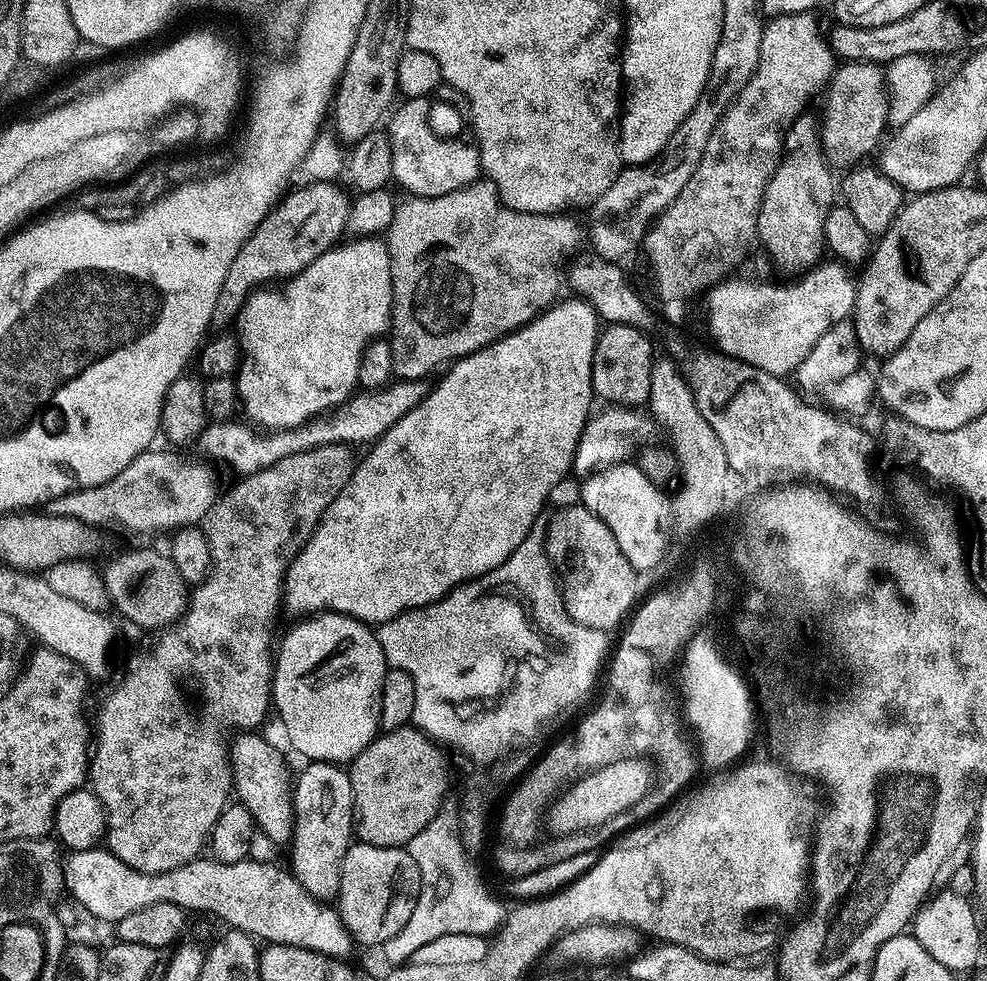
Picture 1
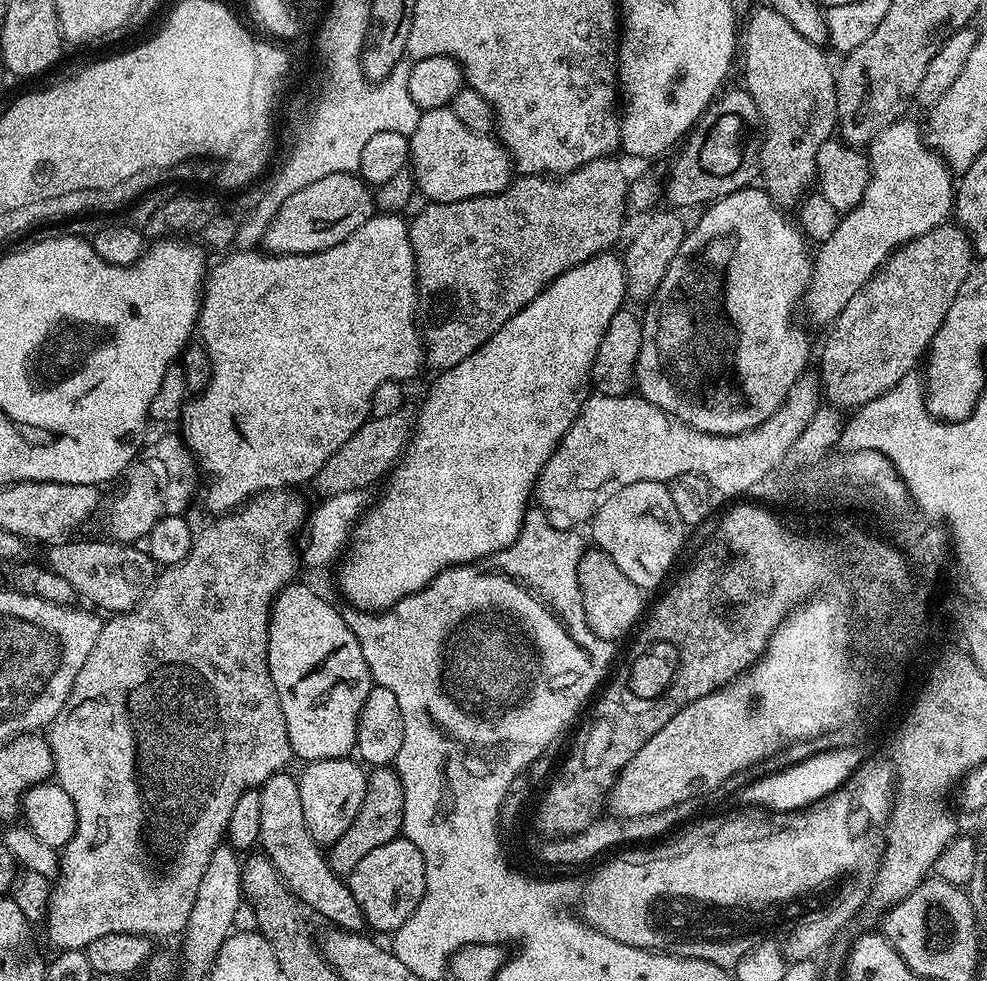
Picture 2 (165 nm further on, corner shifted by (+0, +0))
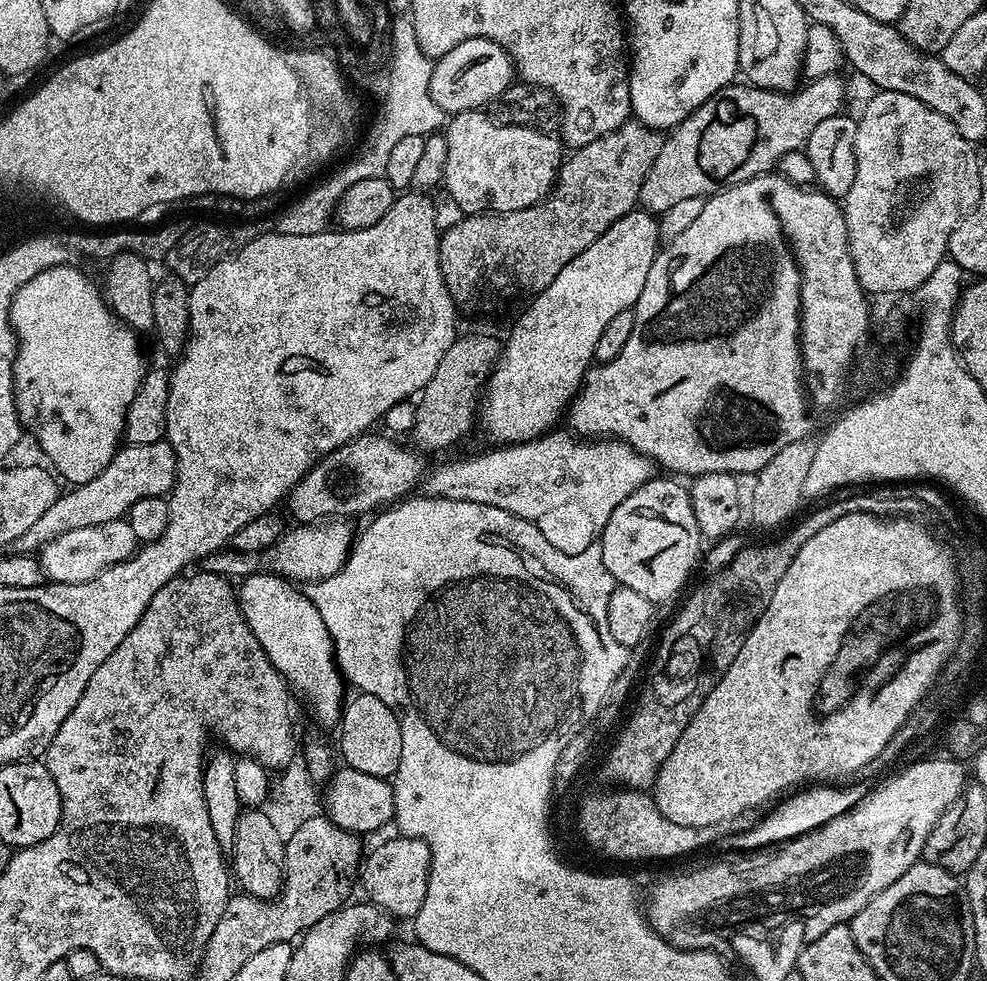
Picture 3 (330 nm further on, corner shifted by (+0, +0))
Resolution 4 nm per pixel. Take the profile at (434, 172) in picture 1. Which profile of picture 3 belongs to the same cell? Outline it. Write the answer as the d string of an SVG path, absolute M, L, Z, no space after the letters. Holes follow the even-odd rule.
M480 110L457 112L447 121L443 133L446 138L446 170L442 184L454 196L464 214L522 210L526 206L534 206L551 192L556 177L560 174L562 144L559 139L551 140L540 130L539 127L527 124L496 124L491 116Z

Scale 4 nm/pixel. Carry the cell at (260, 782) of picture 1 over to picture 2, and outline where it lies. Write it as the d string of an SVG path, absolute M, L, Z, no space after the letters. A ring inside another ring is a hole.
M285 771L273 773L271 778L265 781L265 783L261 785L261 788L259 789L259 802L261 803L261 827L259 830L259 845L261 851L263 852L263 855L267 856L268 860L271 862L272 865L274 865L275 869L278 870L280 876L284 880L284 883L289 889L291 889L293 896L296 897L296 899L300 901L300 903L302 903L309 911L311 911L311 909L314 910L322 917L332 922L330 924L337 929L342 929L346 932L363 933L365 931L366 925L364 923L364 915L362 914L360 907L358 906L358 902L354 902L354 894L352 893L352 891L349 890L347 883L335 872L333 872L331 867L329 867L327 859L324 857L323 851L321 850L321 847L312 840L312 836L309 834L309 831L306 830L306 822L302 813L302 802L299 783L294 776L291 777L289 774L290 773Z

